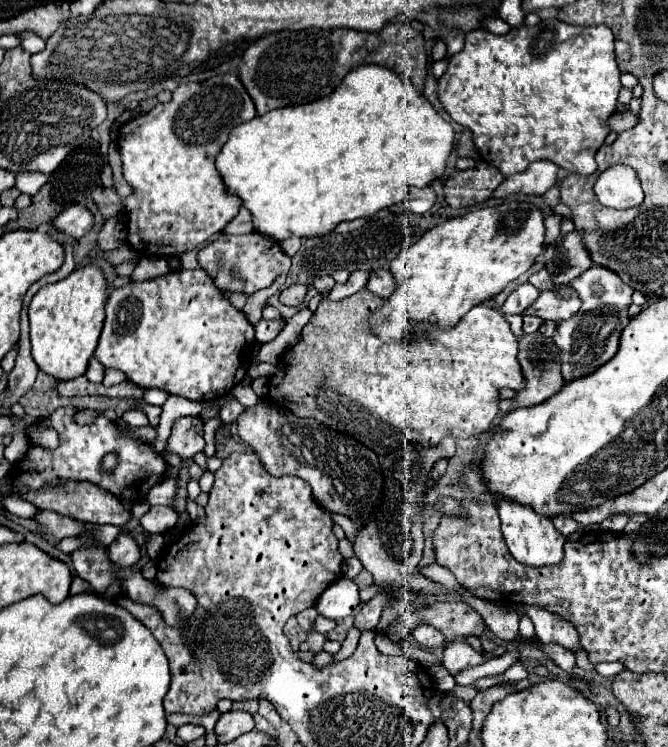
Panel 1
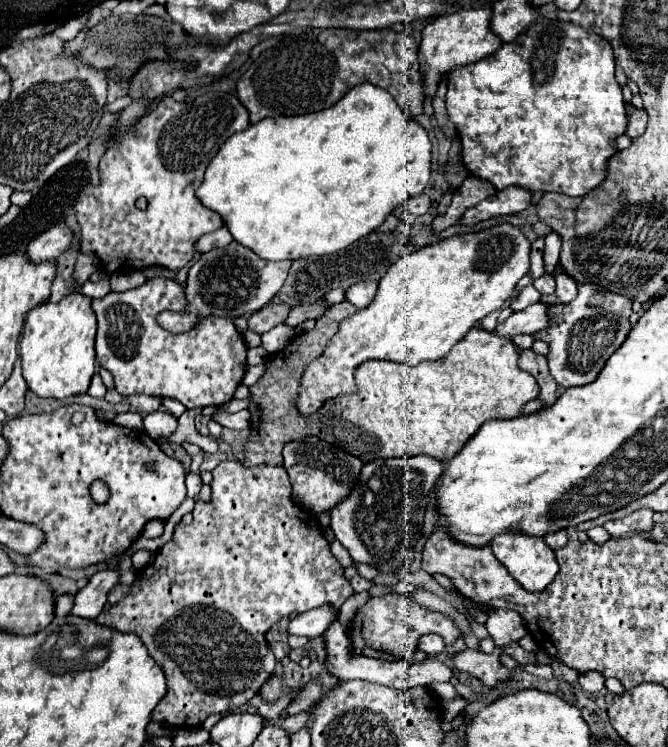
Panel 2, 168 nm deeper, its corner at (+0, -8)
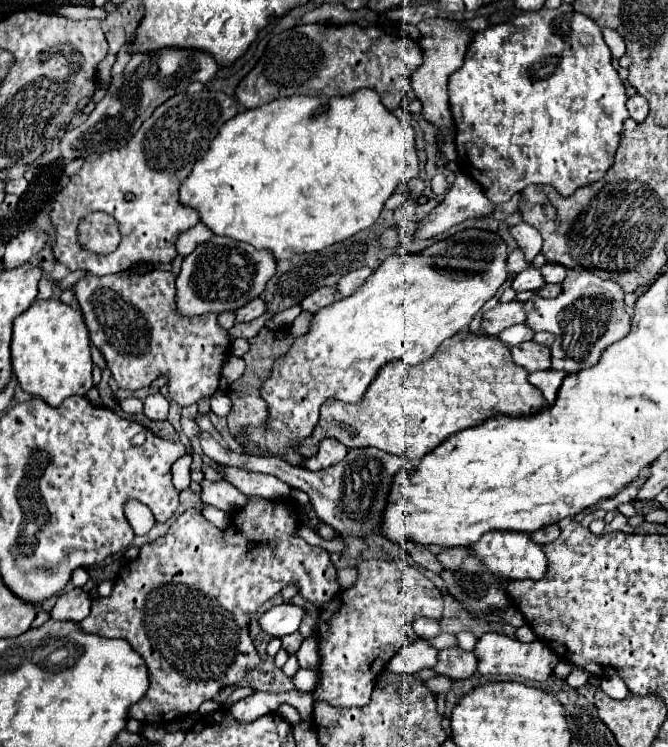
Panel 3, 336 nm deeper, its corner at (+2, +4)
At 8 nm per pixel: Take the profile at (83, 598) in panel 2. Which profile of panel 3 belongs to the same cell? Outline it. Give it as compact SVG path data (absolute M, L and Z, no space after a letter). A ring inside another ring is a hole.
M75 588L57 598L51 610L51 618L65 622L81 622L85 616L89 616L89 608L91 608L91 600L87 592Z

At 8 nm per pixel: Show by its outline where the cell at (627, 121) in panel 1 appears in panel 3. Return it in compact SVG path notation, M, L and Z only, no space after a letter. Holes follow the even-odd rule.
M635 94L635 96L631 96L627 100L627 110L629 110L629 114L631 114L631 118L635 122L643 122L647 118L647 114L649 114L649 102L643 96Z

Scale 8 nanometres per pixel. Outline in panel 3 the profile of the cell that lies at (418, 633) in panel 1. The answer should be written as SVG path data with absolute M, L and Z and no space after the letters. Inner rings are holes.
M417 618L413 622L413 630L419 638L433 638L439 634L439 622L431 618Z

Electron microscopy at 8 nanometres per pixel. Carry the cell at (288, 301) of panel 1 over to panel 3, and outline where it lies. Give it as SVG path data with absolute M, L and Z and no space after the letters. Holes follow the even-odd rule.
M255 298L255 300L251 300L249 304L245 304L243 308L239 308L235 312L235 322L237 324L239 322L251 322L251 320L259 318L263 312L265 312L265 302L259 300L259 298Z

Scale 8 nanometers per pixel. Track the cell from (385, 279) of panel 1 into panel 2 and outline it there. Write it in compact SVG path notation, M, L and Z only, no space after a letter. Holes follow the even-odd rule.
M359 282L347 290L347 300L357 308L367 308L377 294L377 282Z

